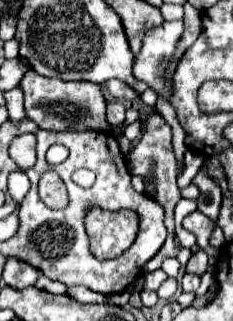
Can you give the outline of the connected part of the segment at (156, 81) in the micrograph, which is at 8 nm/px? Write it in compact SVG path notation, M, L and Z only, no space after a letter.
M164 21L144 35L142 51L134 63L134 77L146 81L158 95L170 97L170 87L164 87L162 71L174 55L176 43L184 31L184 21Z

